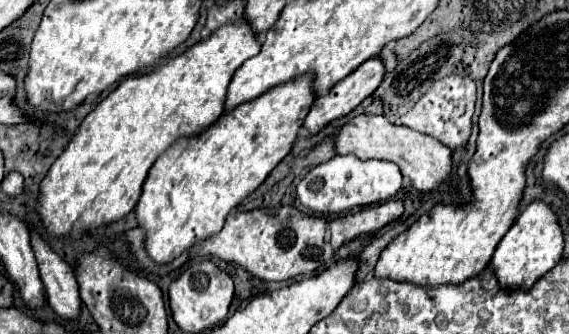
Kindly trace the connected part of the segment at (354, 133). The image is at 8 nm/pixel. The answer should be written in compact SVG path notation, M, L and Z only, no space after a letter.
M357 116L347 122L337 136L337 154L353 154L361 160L389 160L401 168L411 186L419 192L431 192L443 182L449 182L453 170L453 152L439 140L415 132L407 126L391 124L385 116Z

